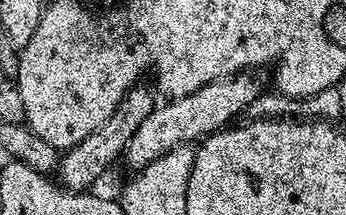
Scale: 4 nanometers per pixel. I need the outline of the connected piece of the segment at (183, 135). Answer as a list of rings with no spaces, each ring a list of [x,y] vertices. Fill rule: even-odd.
[[[237,74],[225,76],[223,80],[215,80],[194,94],[186,94],[169,99],[168,104],[161,103],[153,108],[138,130],[134,130],[134,138],[130,138],[128,147],[124,149],[123,163],[128,163],[132,170],[150,166],[158,158],[170,154],[180,144],[203,141],[205,136],[219,132],[231,125],[239,112],[253,107],[256,97],[261,95],[262,88],[252,74]],[[164,104],[164,105],[163,105]]]

